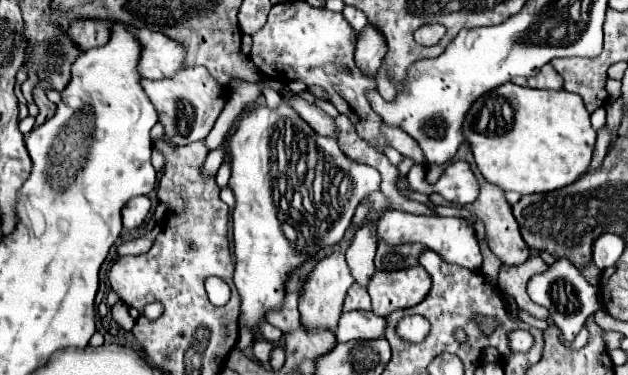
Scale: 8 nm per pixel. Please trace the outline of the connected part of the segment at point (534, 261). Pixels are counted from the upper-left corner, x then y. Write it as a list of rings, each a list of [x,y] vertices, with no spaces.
[[[533,252],[533,256],[519,266],[501,266],[499,282],[497,282],[497,286],[501,290],[505,290],[507,294],[511,294],[517,300],[521,310],[525,310],[527,314],[531,314],[533,318],[539,318],[539,320],[547,320],[547,310],[531,302],[531,298],[527,296],[527,282],[533,274],[537,274],[539,270],[543,272],[545,268],[547,268],[545,262],[537,256],[537,252]]]

